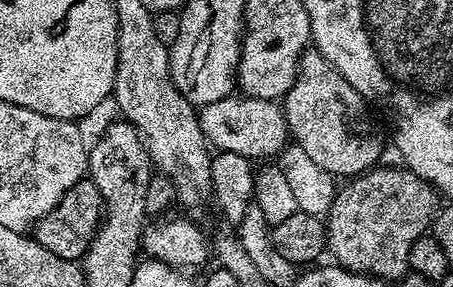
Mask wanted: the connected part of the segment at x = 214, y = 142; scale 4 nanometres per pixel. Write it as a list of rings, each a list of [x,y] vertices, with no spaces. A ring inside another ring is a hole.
[[[231,96],[228,98],[225,98],[224,100],[218,100],[216,104],[208,104],[207,106],[201,107],[197,111],[198,120],[199,120],[199,126],[202,129],[203,136],[206,138],[207,143],[215,151],[228,151],[228,152],[234,152],[236,154],[239,154],[239,156],[246,157],[251,160],[257,160],[257,158],[266,158],[262,160],[270,160],[273,158],[270,158],[273,156],[281,155],[282,151],[287,149],[288,146],[288,131],[286,129],[286,115],[282,113],[281,105],[277,101],[269,102],[268,100],[260,100],[259,98],[247,98],[245,96]]]

